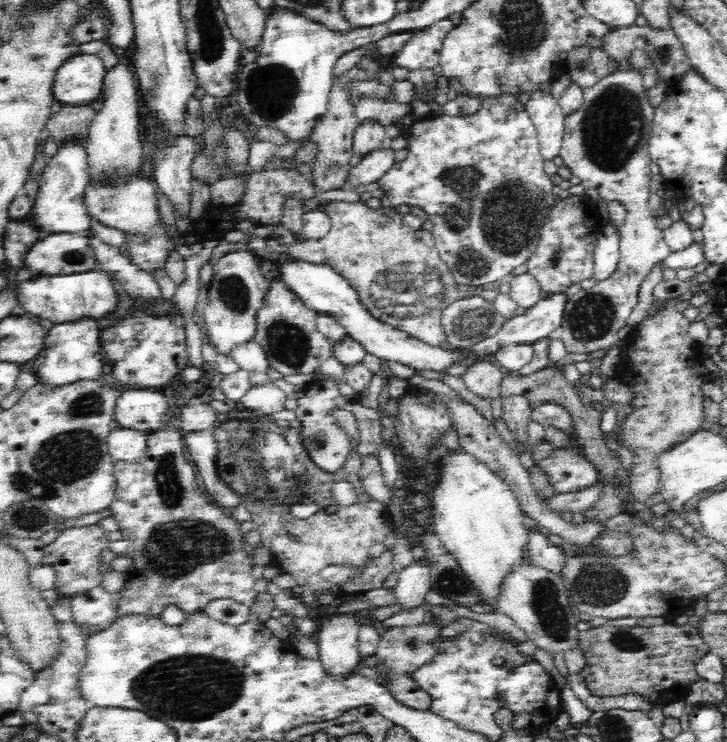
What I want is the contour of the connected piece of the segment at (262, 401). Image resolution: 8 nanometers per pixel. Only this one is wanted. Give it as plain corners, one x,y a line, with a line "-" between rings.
273,384
257,385
241,398
244,408
253,414
270,417
274,412
284,410
286,393

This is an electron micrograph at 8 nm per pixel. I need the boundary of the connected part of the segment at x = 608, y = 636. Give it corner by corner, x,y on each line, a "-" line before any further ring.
670,620
651,627
581,626
578,645
586,657
582,678
593,695
638,694
658,707
687,694
692,683
700,679
698,662
710,653
710,646
697,629
689,624
676,625

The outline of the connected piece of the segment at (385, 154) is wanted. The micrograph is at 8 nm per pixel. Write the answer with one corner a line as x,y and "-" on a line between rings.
391,148
373,150
363,155
361,162
349,171
345,185
350,191
354,191
360,186
378,182
394,164
394,151

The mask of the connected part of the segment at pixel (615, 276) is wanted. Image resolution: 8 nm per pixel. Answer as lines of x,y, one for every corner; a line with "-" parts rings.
618,71
608,78
600,80
598,84
584,89
582,105
566,115
561,151
559,156
564,166
572,171
573,179
579,181
586,189
594,188
600,193
602,200
619,200
627,208
625,223
621,226
621,241
619,244
619,263
616,270
606,280
597,281
595,286
580,289
576,294
566,298
562,325
557,336
565,344
567,352
590,353
595,350
610,350
620,348
624,350
626,340
618,338
618,330
626,326
634,306
638,304
638,290
642,282
648,278
650,270
662,262
671,252
663,239
663,230
656,227
656,221
650,217
653,205
651,191
651,158
648,144
653,129
653,115
655,108
649,104
647,97
648,81
639,72

